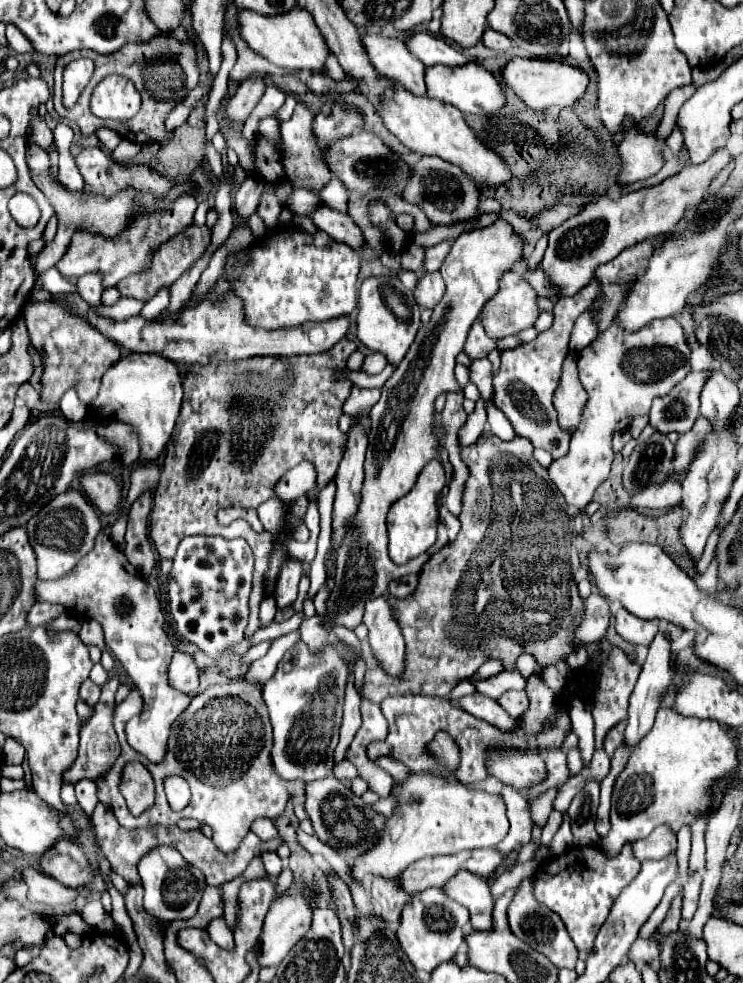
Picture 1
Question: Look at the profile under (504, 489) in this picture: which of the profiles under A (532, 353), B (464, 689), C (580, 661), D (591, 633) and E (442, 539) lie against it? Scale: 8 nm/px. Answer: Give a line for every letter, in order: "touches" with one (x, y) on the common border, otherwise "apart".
A: touches (527, 439)
B: touches (456, 685)
C: touches (573, 652)
D: touches (579, 624)
E: touches (438, 550)

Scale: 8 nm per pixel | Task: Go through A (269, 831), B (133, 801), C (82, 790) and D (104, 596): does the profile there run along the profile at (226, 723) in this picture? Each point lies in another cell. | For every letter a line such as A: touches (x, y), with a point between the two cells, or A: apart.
A: touches (259, 818)
B: touches (123, 796)
C: touches (95, 791)
D: touches (125, 732)

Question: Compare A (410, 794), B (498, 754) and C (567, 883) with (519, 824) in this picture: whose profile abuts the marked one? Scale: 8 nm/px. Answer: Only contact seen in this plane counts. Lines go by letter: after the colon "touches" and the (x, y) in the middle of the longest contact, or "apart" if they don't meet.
A: touches (507, 819)
B: touches (512, 787)
C: apart

